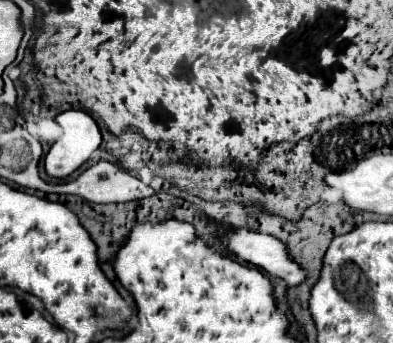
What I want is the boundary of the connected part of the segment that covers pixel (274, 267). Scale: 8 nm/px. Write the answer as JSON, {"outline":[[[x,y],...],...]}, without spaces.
{"outline":[[[230,228],[224,246],[240,260],[262,268],[270,276],[284,280],[288,286],[298,286],[306,276],[296,262],[290,262],[290,258],[286,258],[286,246],[282,246],[282,242],[276,238],[242,228]]]}

